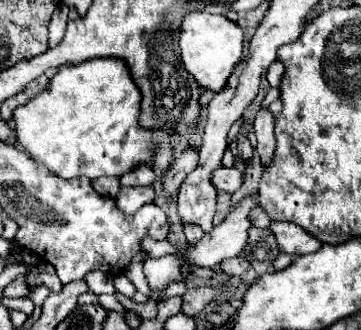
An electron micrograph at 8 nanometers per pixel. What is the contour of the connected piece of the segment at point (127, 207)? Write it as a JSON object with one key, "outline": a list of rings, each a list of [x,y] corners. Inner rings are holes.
{"outline":[[[120,187],[120,191],[114,197],[116,209],[126,215],[136,213],[142,205],[148,205],[152,201],[154,201],[152,187]]]}

